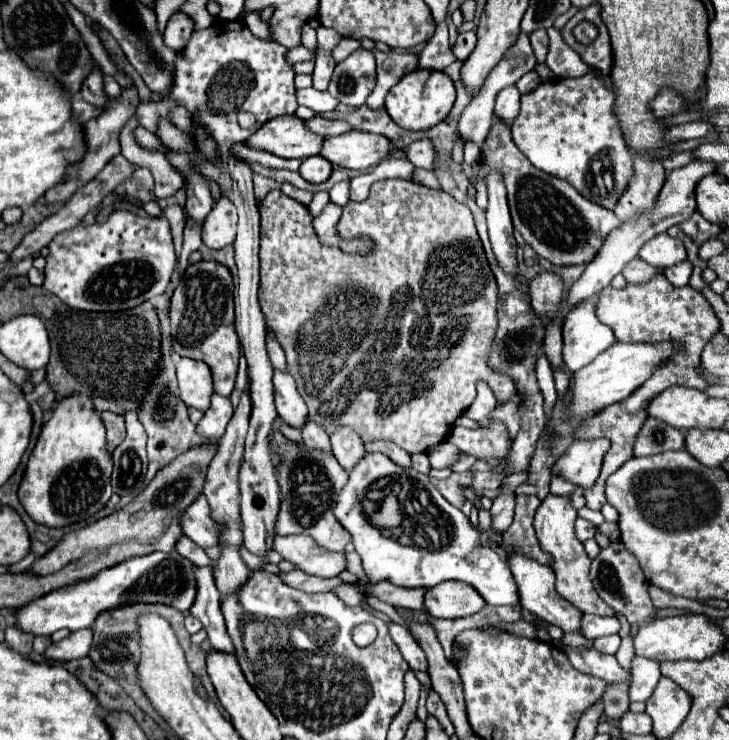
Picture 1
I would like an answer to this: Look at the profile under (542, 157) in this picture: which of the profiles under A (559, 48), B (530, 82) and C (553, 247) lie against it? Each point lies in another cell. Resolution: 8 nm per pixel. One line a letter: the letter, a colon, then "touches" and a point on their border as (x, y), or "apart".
A: touches (572, 77)
B: touches (532, 89)
C: touches (555, 176)

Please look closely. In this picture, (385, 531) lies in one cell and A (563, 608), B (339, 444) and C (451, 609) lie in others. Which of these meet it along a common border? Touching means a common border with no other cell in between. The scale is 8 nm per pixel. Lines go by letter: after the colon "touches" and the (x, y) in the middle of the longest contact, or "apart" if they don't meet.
A: touches (515, 582)
B: touches (359, 462)
C: touches (461, 583)

